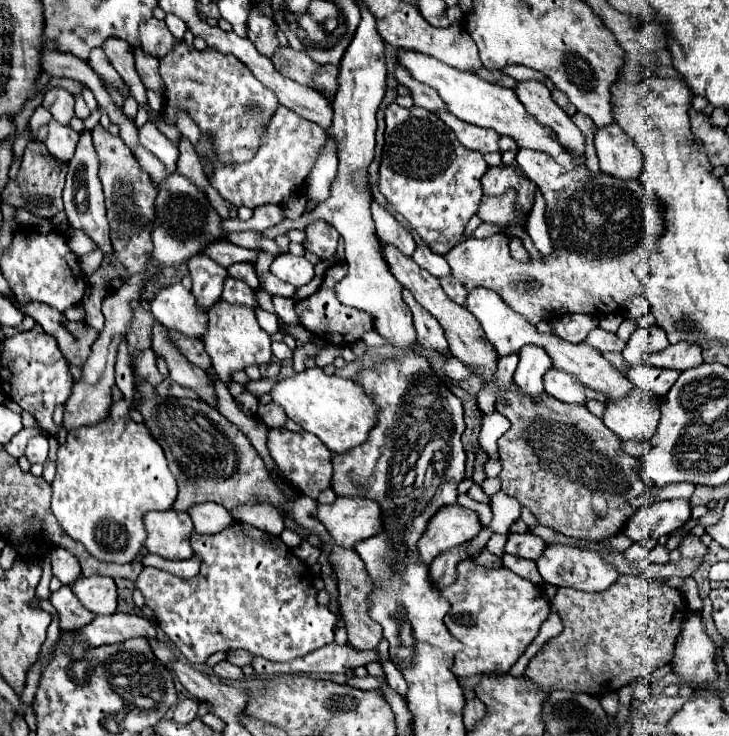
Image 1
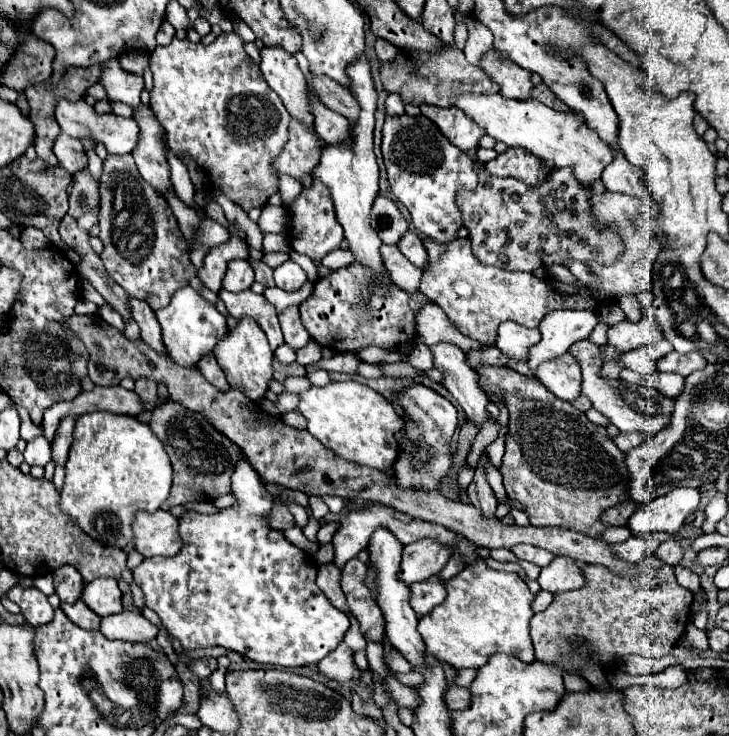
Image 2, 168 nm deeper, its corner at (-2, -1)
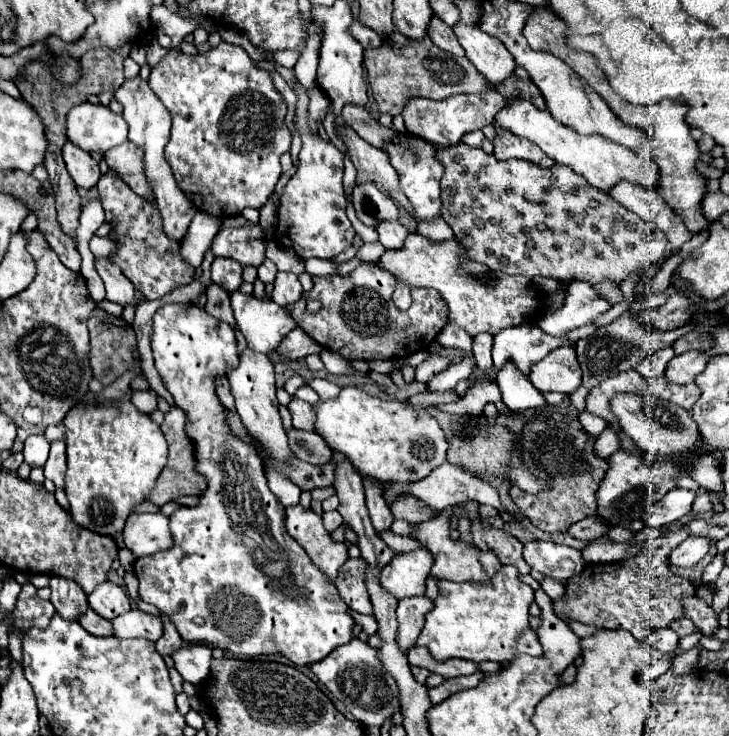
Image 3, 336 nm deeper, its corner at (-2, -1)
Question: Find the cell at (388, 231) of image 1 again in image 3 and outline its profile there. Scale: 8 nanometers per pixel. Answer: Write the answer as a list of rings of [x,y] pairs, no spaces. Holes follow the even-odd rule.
[[[358,184],[352,194],[352,202],[356,208],[356,216],[366,224],[376,228],[378,222],[398,220],[396,202],[380,192],[376,184]]]

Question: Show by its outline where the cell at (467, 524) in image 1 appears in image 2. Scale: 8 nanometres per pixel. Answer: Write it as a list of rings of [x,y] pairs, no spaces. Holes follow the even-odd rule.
[[[418,540],[404,546],[398,580],[406,586],[414,582],[424,582],[438,574],[450,558],[450,550],[434,540]]]

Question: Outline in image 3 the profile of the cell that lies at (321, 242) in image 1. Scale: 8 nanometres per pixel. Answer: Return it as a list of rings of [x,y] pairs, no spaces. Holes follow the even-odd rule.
[[[294,78],[292,90],[296,94],[296,126],[302,138],[302,150],[298,156],[298,170],[290,178],[280,196],[278,206],[278,226],[274,240],[278,246],[294,250],[300,258],[324,258],[332,260],[336,254],[344,252],[352,238],[356,236],[352,222],[346,216],[346,196],[342,188],[344,176],[344,154],[328,140],[322,140],[308,126],[308,90]]]

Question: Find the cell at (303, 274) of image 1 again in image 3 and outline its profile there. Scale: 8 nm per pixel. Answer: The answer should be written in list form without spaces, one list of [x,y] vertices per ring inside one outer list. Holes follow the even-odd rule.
[[[278,272],[274,280],[274,292],[272,300],[280,306],[294,304],[302,296],[302,286],[298,282],[298,276],[292,272]]]

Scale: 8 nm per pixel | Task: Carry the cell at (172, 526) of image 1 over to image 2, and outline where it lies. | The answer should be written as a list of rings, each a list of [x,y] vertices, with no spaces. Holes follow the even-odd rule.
[[[166,510],[138,512],[134,518],[134,546],[146,556],[174,556],[182,548],[178,536],[178,518]]]

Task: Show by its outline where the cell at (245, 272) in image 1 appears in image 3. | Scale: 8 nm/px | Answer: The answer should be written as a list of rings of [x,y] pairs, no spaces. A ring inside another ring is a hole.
[[[216,258],[212,264],[212,282],[220,284],[224,290],[234,292],[240,288],[242,280],[242,264],[230,258]]]

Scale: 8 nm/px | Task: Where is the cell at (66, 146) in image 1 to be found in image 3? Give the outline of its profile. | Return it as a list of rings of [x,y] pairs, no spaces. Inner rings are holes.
[[[68,140],[62,150],[62,156],[64,156],[68,172],[70,172],[72,180],[76,182],[76,186],[92,188],[98,184],[100,168],[98,168],[98,162],[92,160],[92,156],[88,152],[84,152],[82,148],[78,148],[76,144],[72,144]]]

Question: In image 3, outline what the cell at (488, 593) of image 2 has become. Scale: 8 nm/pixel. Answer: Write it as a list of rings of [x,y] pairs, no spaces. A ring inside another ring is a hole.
[[[502,566],[500,576],[494,576],[490,584],[474,584],[474,582],[450,582],[440,580],[438,582],[438,598],[434,600],[434,610],[426,614],[426,624],[418,636],[418,646],[426,646],[430,654],[436,660],[448,660],[448,658],[462,658],[472,662],[508,662],[516,654],[530,654],[540,656],[542,646],[538,642],[538,636],[528,624],[528,606],[534,602],[534,590],[520,582],[518,570],[514,566]]]

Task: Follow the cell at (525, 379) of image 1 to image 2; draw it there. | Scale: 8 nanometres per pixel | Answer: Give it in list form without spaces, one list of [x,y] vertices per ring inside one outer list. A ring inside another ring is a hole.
[[[556,310],[546,314],[538,326],[542,340],[530,348],[530,368],[536,370],[540,362],[566,354],[574,342],[588,338],[596,324],[596,314],[590,310]]]

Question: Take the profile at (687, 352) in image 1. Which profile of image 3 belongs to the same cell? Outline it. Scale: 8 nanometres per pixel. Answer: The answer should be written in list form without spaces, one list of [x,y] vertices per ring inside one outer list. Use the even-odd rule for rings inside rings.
[[[688,350],[670,360],[670,366],[666,366],[664,376],[676,384],[688,384],[694,382],[694,378],[706,368],[706,364],[708,358],[700,350]]]

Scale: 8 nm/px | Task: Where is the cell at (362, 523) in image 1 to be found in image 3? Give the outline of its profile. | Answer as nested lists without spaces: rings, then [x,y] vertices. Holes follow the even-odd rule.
[[[452,508],[442,510],[440,514],[436,514],[434,518],[416,524],[414,534],[410,534],[412,538],[416,538],[418,542],[424,544],[424,548],[428,548],[434,556],[434,566],[430,576],[436,578],[446,578],[452,582],[490,582],[490,578],[494,576],[496,570],[500,570],[500,562],[496,558],[496,554],[492,550],[480,550],[474,544],[468,544],[464,540],[452,540],[450,538],[450,518],[452,518]]]

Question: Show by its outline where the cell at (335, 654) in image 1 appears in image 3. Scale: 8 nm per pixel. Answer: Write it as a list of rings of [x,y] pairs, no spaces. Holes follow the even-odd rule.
[[[162,614],[161,620],[163,622],[164,632],[155,644],[157,652],[165,657],[170,656],[174,651],[178,650],[182,646],[183,640],[178,634],[174,624],[170,622],[168,616]]]

